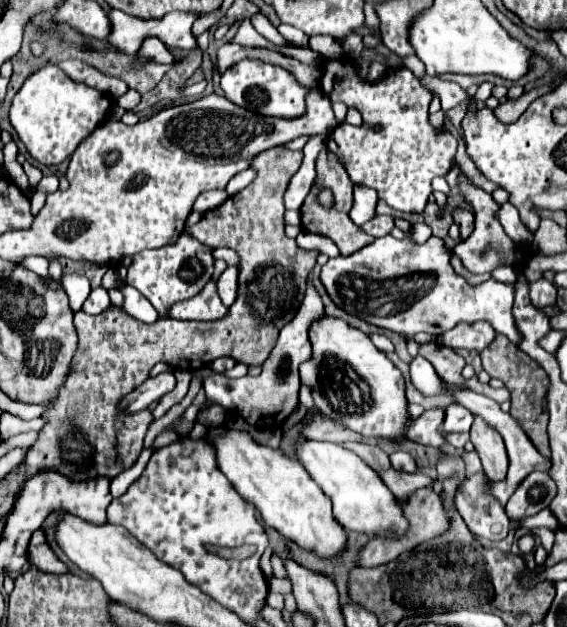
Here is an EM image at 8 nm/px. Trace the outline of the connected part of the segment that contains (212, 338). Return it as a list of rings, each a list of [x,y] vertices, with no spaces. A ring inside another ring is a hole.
[[[274,147],[268,151],[262,151],[252,159],[252,167],[256,169],[256,179],[238,195],[228,197],[218,209],[212,209],[202,215],[202,219],[186,227],[186,233],[198,239],[200,243],[208,247],[230,247],[240,255],[240,287],[238,287],[238,299],[230,307],[228,315],[218,321],[174,321],[168,317],[158,317],[154,323],[146,325],[124,313],[120,307],[110,307],[102,315],[86,315],[84,311],[74,313],[74,325],[78,331],[78,349],[72,359],[72,371],[68,373],[66,385],[60,387],[58,397],[48,403],[44,411],[44,427],[40,429],[40,435],[36,443],[30,447],[26,455],[26,467],[28,477],[34,475],[34,471],[40,471],[44,467],[54,467],[62,471],[64,475],[72,479],[90,479],[94,475],[106,475],[116,477],[124,469],[132,467],[142,451],[144,435],[154,421],[150,409],[138,411],[138,413],[124,413],[118,405],[124,395],[134,391],[142,381],[150,377],[150,371],[156,363],[164,361],[172,369],[186,369],[186,371],[198,371],[206,365],[210,365],[218,357],[232,357],[238,363],[246,365],[262,365],[270,351],[276,345],[276,337],[280,333],[280,325],[286,325],[298,311],[298,305],[302,303],[304,291],[306,291],[306,277],[316,265],[316,259],[320,251],[308,251],[300,249],[294,239],[286,237],[284,233],[284,201],[282,195],[294,177],[294,173],[300,169],[302,163],[302,151],[290,151],[286,147]]]

